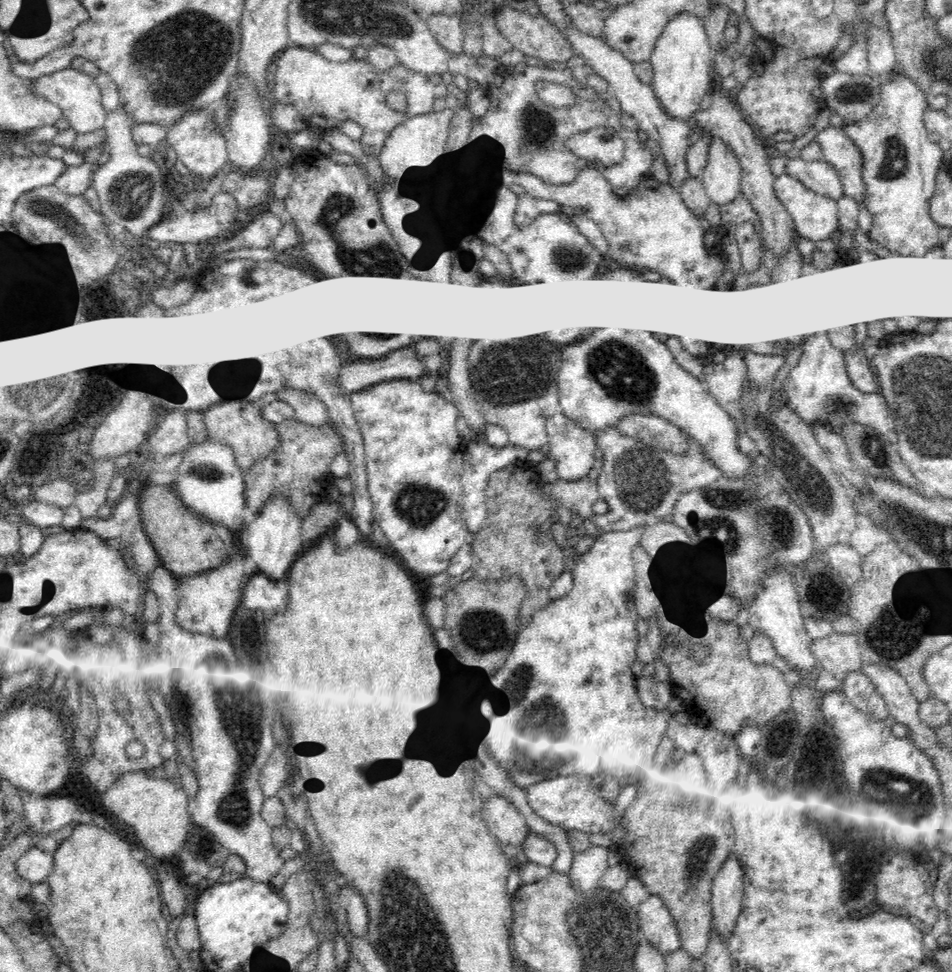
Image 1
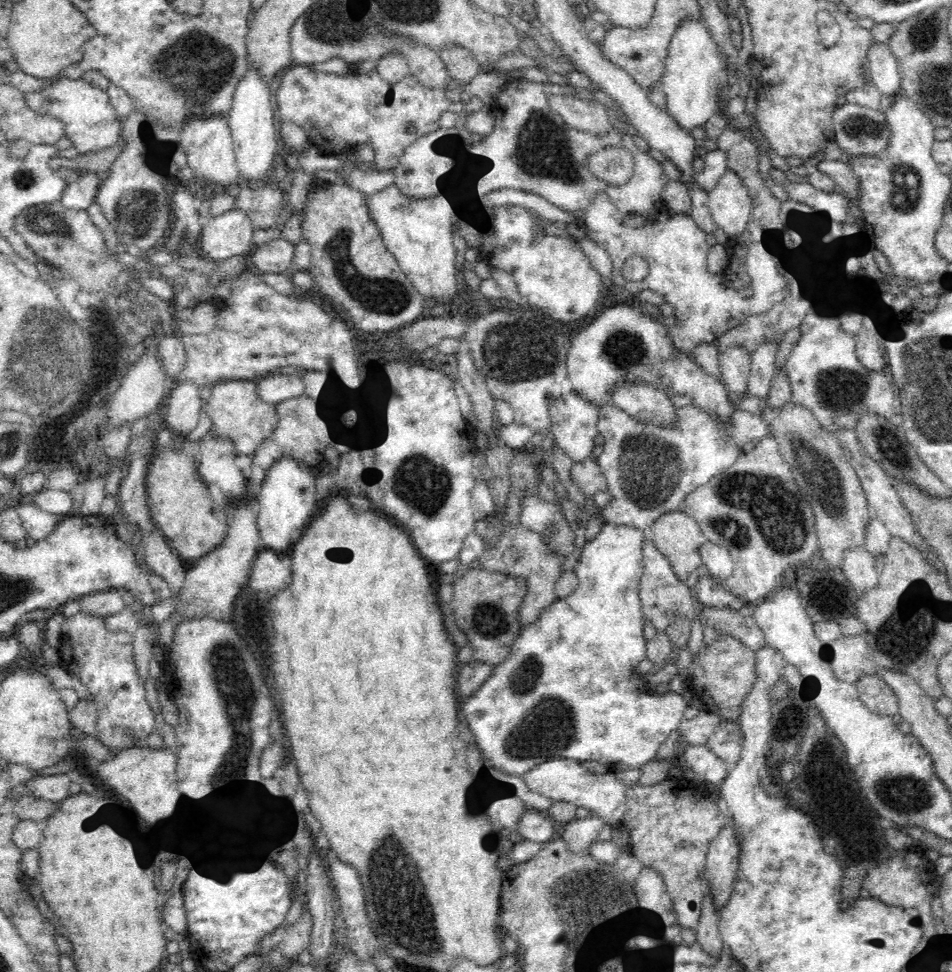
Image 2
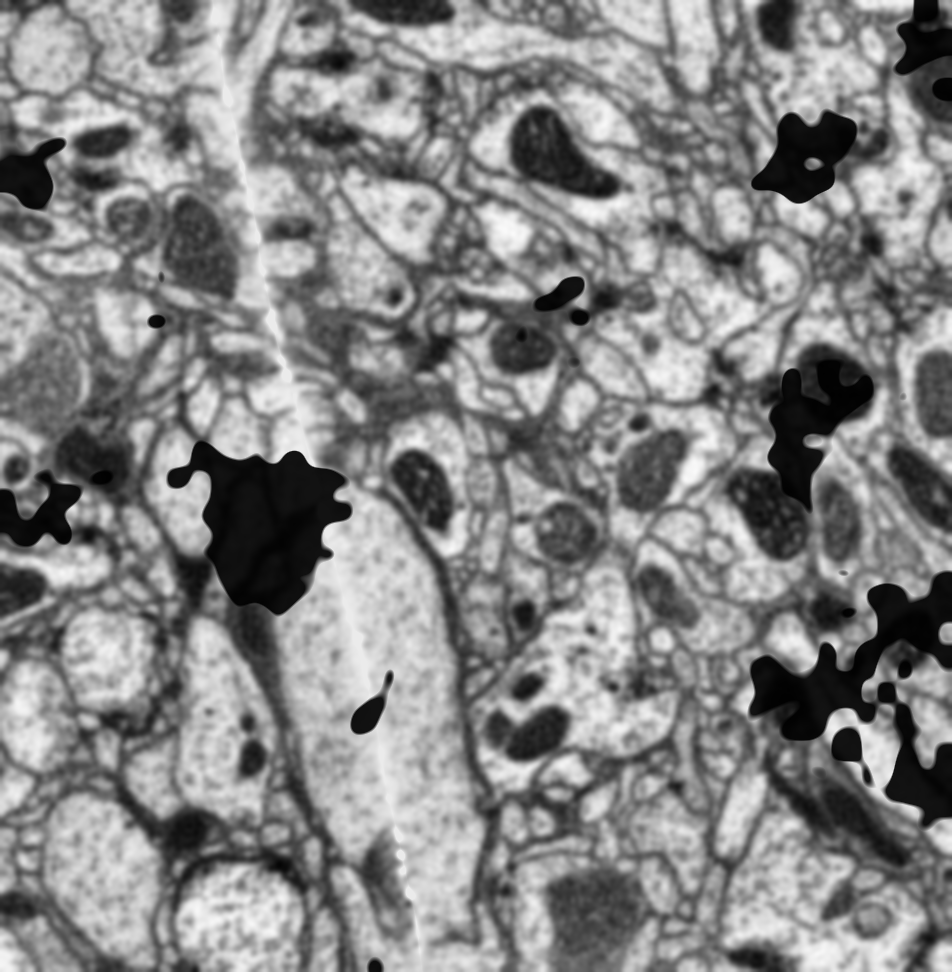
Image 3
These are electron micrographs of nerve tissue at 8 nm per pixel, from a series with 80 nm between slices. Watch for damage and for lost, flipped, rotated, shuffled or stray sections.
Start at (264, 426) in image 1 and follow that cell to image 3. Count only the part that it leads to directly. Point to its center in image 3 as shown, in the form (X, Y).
(238, 437)

